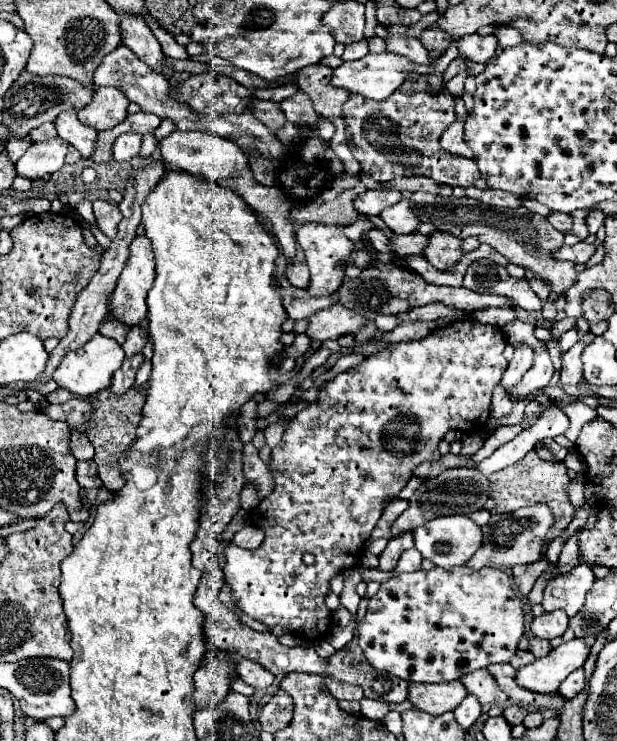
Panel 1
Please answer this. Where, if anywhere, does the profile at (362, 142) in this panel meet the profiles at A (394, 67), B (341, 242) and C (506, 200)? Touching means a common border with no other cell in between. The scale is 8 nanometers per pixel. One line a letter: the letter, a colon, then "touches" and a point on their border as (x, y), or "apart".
A: touches (378, 100)
B: apart
C: touches (477, 187)

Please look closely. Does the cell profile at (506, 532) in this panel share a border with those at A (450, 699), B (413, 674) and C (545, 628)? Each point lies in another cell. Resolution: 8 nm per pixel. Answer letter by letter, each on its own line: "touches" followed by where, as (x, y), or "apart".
A: apart
B: touches (483, 567)
C: apart

